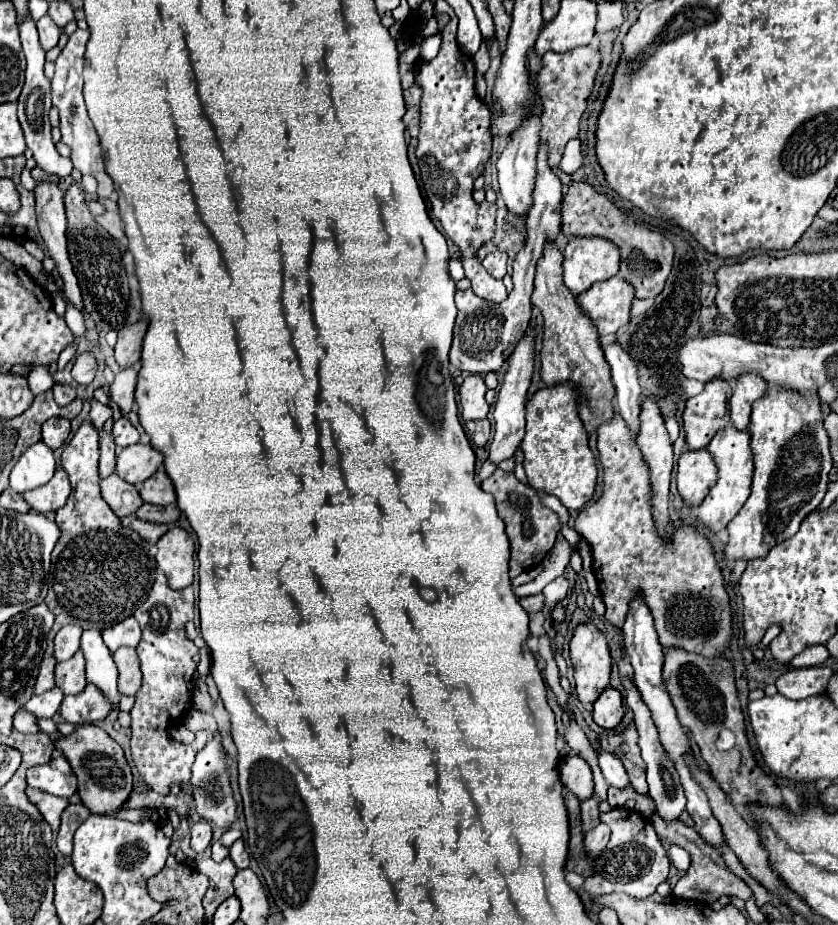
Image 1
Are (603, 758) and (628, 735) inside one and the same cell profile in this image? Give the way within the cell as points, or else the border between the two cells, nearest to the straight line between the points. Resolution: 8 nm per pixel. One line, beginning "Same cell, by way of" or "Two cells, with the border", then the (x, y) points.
Two cells, with the border (600, 750), (611, 753), (622, 762), (631, 786)

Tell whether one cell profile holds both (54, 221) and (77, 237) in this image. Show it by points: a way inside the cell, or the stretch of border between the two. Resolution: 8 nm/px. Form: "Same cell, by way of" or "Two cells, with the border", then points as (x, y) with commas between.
Two cells, with the border (65, 193), (64, 205), (67, 217), (68, 253), (82, 292), (85, 315)

